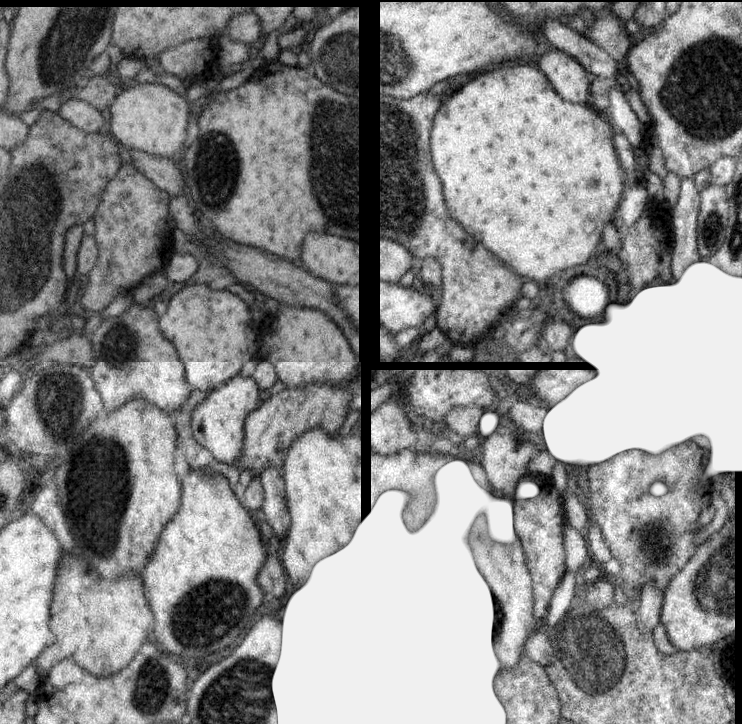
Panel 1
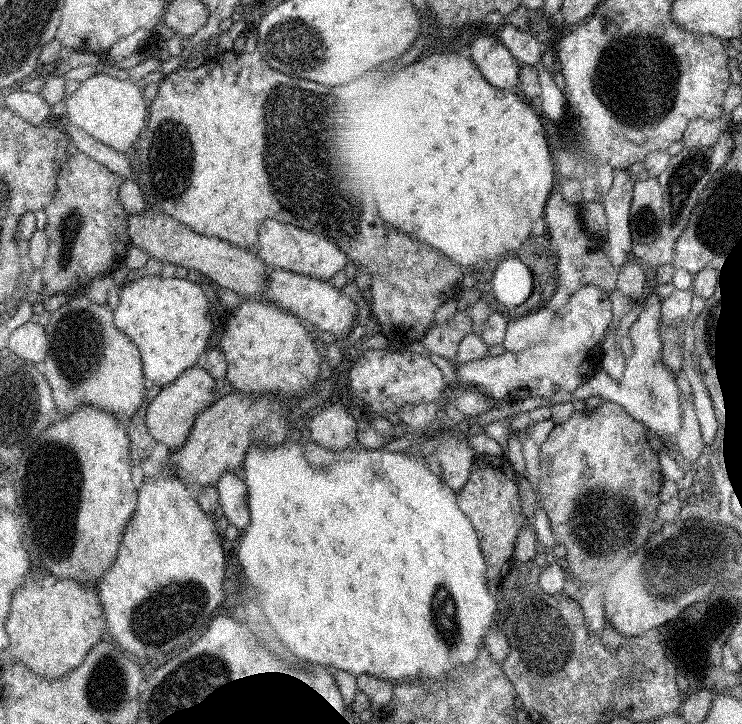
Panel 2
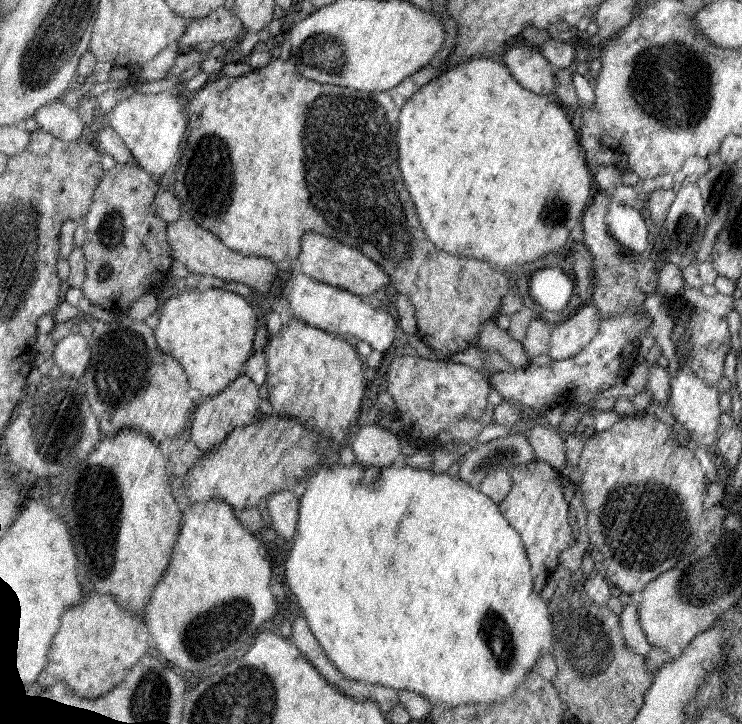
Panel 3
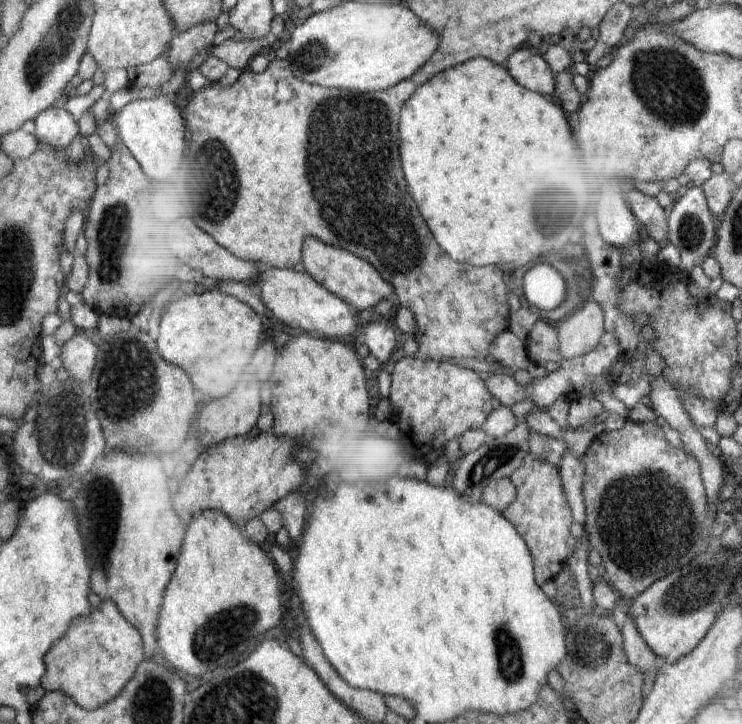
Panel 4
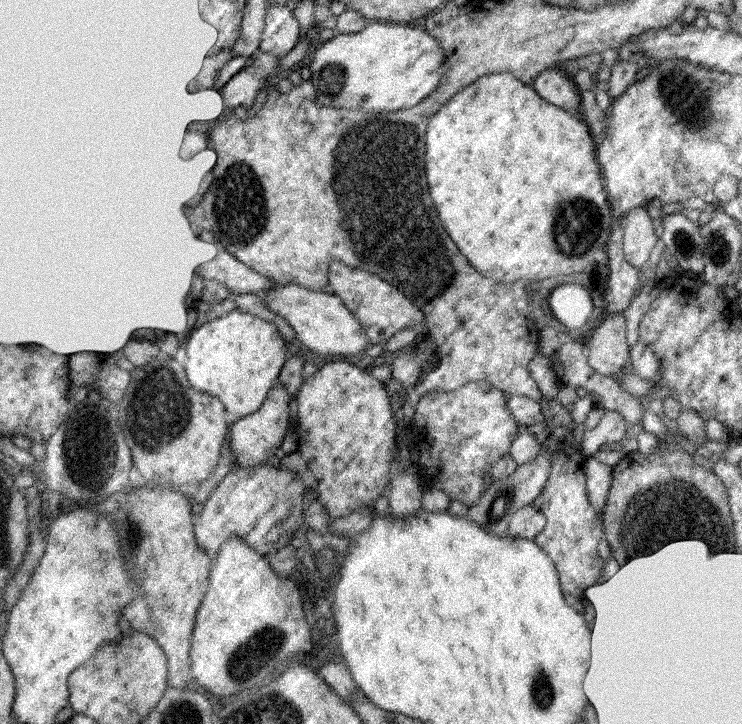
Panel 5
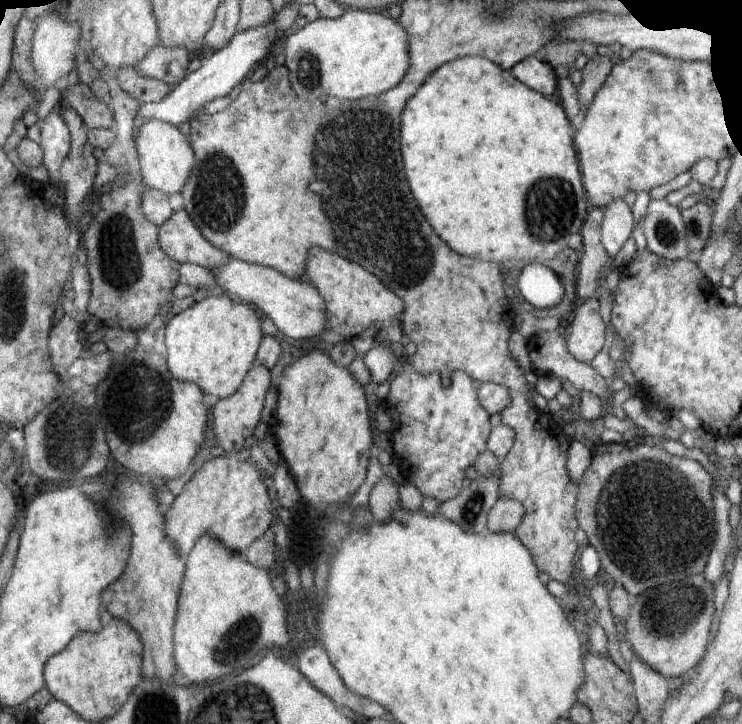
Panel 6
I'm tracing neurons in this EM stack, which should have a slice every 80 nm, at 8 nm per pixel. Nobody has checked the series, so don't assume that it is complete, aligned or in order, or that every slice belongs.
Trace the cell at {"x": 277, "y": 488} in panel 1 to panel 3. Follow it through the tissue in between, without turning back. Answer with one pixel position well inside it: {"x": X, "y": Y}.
{"x": 283, "y": 507}

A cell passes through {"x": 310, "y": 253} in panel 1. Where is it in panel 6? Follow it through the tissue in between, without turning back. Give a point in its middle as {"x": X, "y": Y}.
{"x": 357, "y": 299}

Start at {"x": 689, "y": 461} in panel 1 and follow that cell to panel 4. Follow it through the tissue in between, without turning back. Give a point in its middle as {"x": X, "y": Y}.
{"x": 645, "y": 504}

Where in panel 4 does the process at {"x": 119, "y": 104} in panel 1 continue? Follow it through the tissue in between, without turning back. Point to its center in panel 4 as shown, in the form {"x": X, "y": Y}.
{"x": 151, "y": 129}

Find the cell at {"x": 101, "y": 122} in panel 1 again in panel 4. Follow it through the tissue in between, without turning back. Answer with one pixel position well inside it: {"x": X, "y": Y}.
{"x": 55, "y": 127}

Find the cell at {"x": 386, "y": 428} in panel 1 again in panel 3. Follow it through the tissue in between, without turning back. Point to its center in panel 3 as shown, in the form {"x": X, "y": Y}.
{"x": 375, "y": 447}

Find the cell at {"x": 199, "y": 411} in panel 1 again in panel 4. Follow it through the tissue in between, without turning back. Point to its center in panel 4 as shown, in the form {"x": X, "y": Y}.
{"x": 234, "y": 416}

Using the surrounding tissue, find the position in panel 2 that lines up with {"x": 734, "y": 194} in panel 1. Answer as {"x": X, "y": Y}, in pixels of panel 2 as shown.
{"x": 663, "y": 180}

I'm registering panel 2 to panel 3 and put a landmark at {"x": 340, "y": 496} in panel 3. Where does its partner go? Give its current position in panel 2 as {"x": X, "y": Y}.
{"x": 300, "y": 488}

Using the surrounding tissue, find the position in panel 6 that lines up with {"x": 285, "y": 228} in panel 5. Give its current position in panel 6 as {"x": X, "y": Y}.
{"x": 260, "y": 210}

